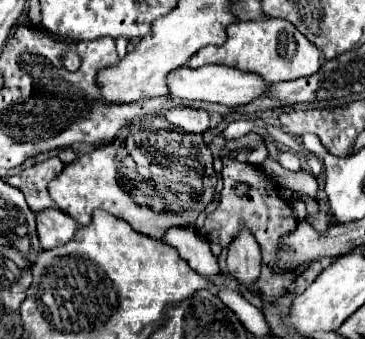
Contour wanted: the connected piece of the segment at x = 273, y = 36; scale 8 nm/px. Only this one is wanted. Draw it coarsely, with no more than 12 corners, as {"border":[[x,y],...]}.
{"border":[[277,18],[229,24],[191,68],[223,64],[269,84],[321,68],[321,52]]}

